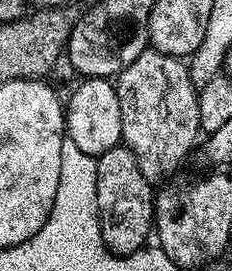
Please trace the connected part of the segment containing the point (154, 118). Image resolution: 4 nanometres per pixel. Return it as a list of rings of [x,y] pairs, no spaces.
[[[148,49],[143,51],[141,53],[141,57],[137,57],[137,61],[133,61],[133,65],[129,65],[127,68],[125,68],[125,70],[123,70],[123,72],[120,73],[120,75],[118,75],[118,77],[114,80],[114,85],[117,89],[117,101],[121,101],[121,133],[123,134],[123,143],[133,153],[133,155],[137,157],[137,163],[141,169],[141,173],[145,173],[145,177],[151,182],[152,185],[163,181],[158,181],[158,179],[165,178],[170,171],[173,171],[177,167],[181,166],[183,163],[183,158],[185,158],[186,155],[194,149],[195,142],[197,142],[197,147],[197,144],[201,139],[201,132],[199,130],[199,92],[193,81],[190,80],[190,73],[187,66],[188,64],[184,62],[182,58],[174,55],[166,55],[165,53],[161,53],[160,51],[154,49]]]

